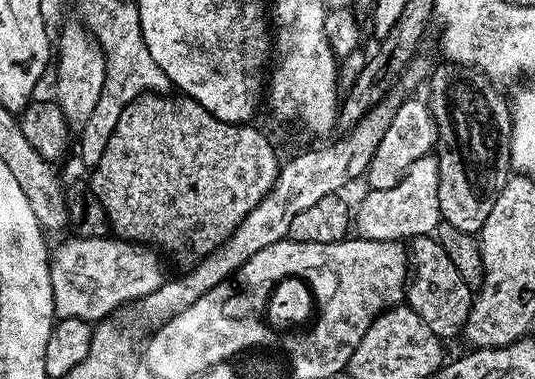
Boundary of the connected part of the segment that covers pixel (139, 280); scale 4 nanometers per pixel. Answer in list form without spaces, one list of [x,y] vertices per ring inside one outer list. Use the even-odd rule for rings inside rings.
[[[78,237],[74,241],[66,241],[50,258],[50,278],[52,279],[52,295],[54,311],[59,318],[75,317],[91,323],[109,318],[117,305],[129,306],[142,300],[144,295],[152,295],[164,280],[162,274],[163,258],[153,248],[135,245],[132,241],[105,237]]]

